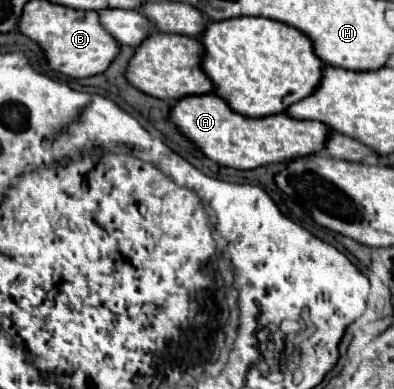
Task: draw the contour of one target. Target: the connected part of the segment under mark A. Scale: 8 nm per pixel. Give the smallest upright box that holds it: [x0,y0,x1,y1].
[171,93,331,169]

